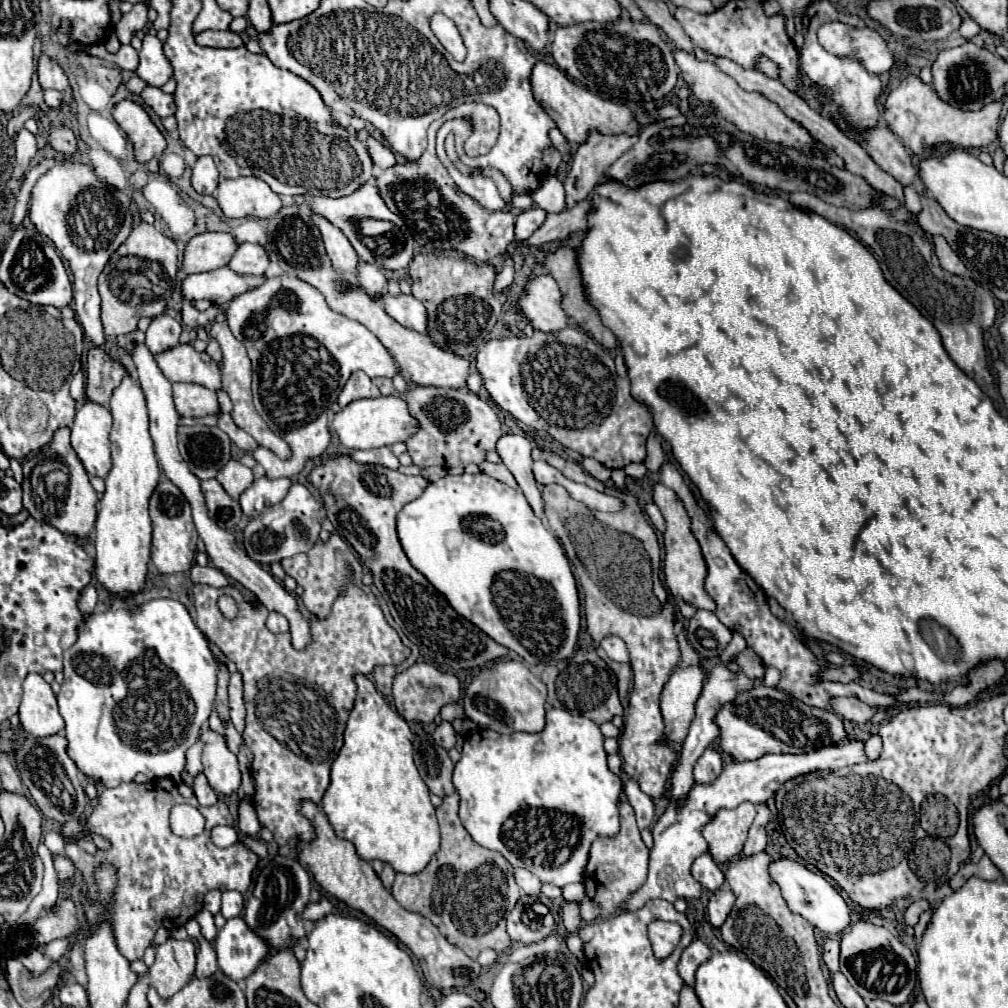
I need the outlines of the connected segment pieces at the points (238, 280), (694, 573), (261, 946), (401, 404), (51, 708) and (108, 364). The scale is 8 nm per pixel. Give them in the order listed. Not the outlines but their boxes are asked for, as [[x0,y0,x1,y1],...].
[[181,268,263,304],[653,484,715,610],[217,918,267,982],[331,394,419,450],[19,674,65,736],[85,346,127,406]]

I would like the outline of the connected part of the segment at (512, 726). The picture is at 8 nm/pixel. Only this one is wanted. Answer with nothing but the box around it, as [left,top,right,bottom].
[463,660,547,732]

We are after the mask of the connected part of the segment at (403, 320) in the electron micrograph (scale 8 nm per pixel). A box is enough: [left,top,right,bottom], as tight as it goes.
[381,292,427,334]

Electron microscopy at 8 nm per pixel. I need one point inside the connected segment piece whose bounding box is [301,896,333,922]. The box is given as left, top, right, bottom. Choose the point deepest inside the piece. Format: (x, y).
(313, 911)

